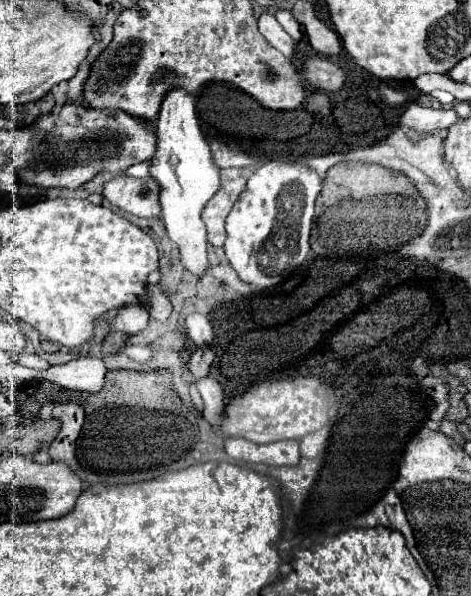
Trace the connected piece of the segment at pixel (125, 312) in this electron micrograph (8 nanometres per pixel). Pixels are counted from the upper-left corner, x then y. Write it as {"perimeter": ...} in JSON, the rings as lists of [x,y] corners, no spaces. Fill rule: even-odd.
{"perimeter":[[[128,304],[120,308],[114,318],[110,320],[110,328],[114,332],[126,334],[126,336],[136,336],[148,326],[148,310],[140,304]]]}

